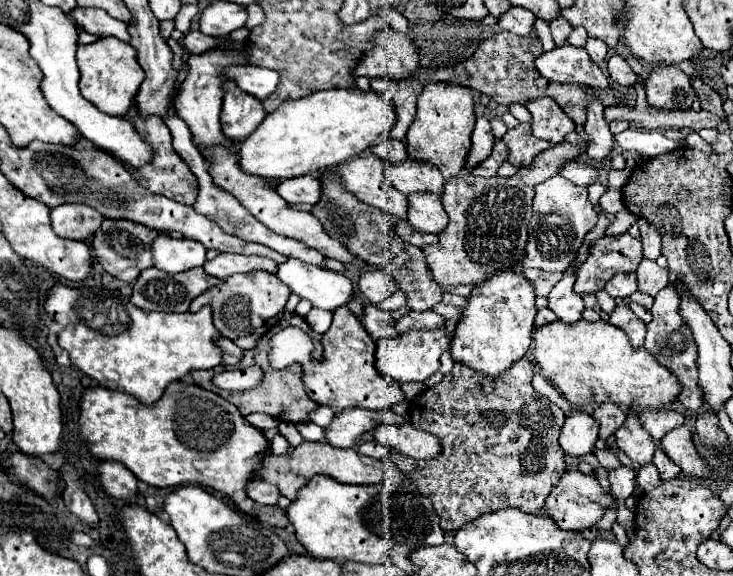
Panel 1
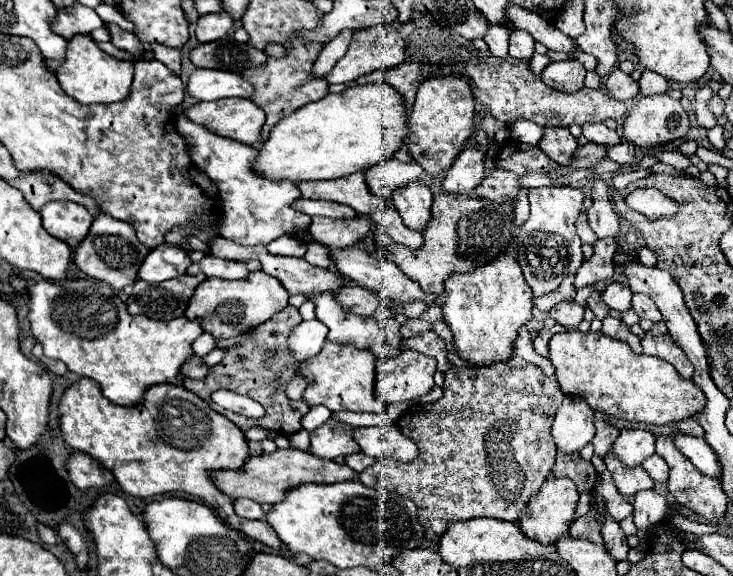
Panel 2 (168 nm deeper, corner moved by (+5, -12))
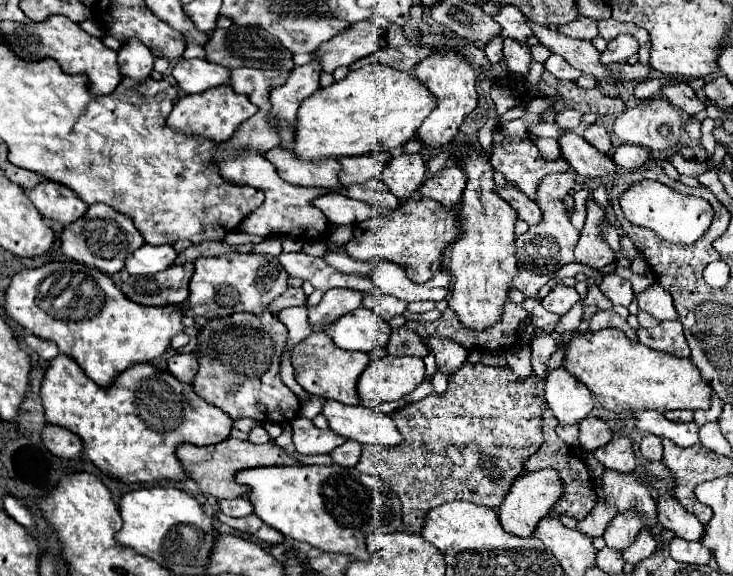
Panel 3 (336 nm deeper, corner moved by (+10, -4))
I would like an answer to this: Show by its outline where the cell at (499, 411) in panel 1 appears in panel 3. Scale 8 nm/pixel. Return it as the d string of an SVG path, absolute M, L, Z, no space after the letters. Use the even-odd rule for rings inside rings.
M464 362L456 372L452 372L448 376L448 390L444 394L430 394L426 396L424 400L420 402L414 402L414 404L408 404L404 408L398 408L390 414L390 418L394 420L396 428L400 430L402 434L402 444L394 446L394 448L378 448L378 446L364 446L364 452L360 456L360 462L358 462L358 472L362 474L372 474L380 480L384 480L396 494L398 498L402 500L402 516L404 516L404 526L412 532L412 534L420 534L422 528L424 528L424 520L426 520L426 514L440 506L440 504L446 504L446 502L452 502L452 500L466 500L466 502L474 502L474 504L482 504L482 506L490 506L490 508L498 508L506 494L510 492L510 486L514 484L514 480L518 476L524 474L524 462L538 452L538 448L542 446L544 442L544 434L542 434L542 414L546 410L546 398L544 398L544 378L536 378L536 374L532 372L526 380L518 380L516 372L510 368L510 366L504 366L504 368L492 368L492 366L484 366L484 364L470 364L470 362Z

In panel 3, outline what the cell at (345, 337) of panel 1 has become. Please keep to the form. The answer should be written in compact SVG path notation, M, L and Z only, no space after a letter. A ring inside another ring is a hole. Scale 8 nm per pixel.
M314 332L306 340L300 342L300 352L294 360L296 368L296 382L312 396L322 396L326 400L336 400L340 404L350 404L358 406L360 396L356 390L360 374L366 370L370 364L370 358L366 352L342 352L340 348L334 346L330 336L324 332Z

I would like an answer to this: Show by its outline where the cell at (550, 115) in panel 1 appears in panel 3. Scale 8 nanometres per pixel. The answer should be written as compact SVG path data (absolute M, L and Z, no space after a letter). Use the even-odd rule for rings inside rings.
M566 130L560 138L560 152L568 164L586 178L604 178L616 170L614 162L608 156L602 156L594 146L590 146L582 136L572 130Z

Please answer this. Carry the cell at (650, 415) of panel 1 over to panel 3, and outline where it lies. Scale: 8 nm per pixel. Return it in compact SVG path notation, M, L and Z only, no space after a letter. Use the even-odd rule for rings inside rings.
M614 434L614 438L602 448L598 448L594 456L602 466L618 472L632 472L636 466L636 454L632 442L622 434Z

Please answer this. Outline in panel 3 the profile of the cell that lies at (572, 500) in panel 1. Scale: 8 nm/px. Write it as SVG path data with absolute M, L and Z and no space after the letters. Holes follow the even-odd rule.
M544 468L544 470L538 470L538 472L526 472L524 476L520 476L514 482L506 500L500 506L498 518L500 518L502 528L506 532L522 536L522 538L532 536L538 522L554 510L554 506L560 502L562 494L564 494L564 484L562 484L558 472L554 468Z

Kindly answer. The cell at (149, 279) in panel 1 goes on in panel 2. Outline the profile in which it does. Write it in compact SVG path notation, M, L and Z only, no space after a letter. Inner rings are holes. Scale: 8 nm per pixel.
M189 274L159 284L137 280L127 300L127 310L129 314L145 314L155 320L173 320L183 316L191 294L201 282L203 280L199 276Z

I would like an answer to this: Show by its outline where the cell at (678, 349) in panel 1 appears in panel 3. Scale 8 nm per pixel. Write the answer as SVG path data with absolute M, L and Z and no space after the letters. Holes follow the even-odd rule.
M664 320L648 330L640 328L638 342L650 346L652 350L660 350L660 352L666 352L666 354L676 356L676 358L690 356L690 348L686 344L682 324L678 320Z

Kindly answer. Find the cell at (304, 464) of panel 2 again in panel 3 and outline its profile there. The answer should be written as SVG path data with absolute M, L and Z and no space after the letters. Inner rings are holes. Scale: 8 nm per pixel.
M228 438L228 440L220 442L218 446L210 446L210 448L198 448L198 446L192 446L192 444L188 444L188 446L184 444L184 446L178 448L178 458L180 458L186 474L198 484L198 488L208 496L214 496L216 500L236 498L236 496L244 496L244 494L250 492L250 488L236 482L236 474L246 470L246 468L302 466L292 454L288 454L284 448L280 448L272 440L266 442L266 444L260 444L260 446L252 444L252 442L236 440L236 438Z

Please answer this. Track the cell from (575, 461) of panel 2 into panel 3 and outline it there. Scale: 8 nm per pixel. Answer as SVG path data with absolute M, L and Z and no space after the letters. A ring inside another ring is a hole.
M548 410L548 416L544 418L544 424L542 424L542 430L544 430L544 444L540 448L540 452L536 456L532 456L526 464L526 470L540 470L540 468L556 468L562 482L564 482L564 496L562 500L556 504L556 512L562 514L562 516L570 516L574 520L582 520L590 514L590 510L594 508L596 504L596 494L594 494L594 488L592 488L592 480L590 480L590 472L586 468L586 464L582 462L580 456L576 456L572 452L572 448L558 438L556 434L556 426L558 426L558 420L554 420L552 412Z

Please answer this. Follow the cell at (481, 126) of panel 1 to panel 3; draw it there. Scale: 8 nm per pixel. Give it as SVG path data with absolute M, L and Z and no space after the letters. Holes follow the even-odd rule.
M458 164L440 170L434 178L428 178L422 184L420 194L444 204L446 208L454 208L460 202L462 190L466 188L466 182L468 182L466 172L462 172L462 170L464 168Z

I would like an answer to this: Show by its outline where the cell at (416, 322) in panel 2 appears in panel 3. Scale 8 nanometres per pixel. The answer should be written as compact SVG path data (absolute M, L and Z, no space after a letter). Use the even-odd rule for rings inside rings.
M410 328L394 330L390 334L386 350L392 356L420 356L420 358L424 358L428 354L426 346L422 344L422 338Z

